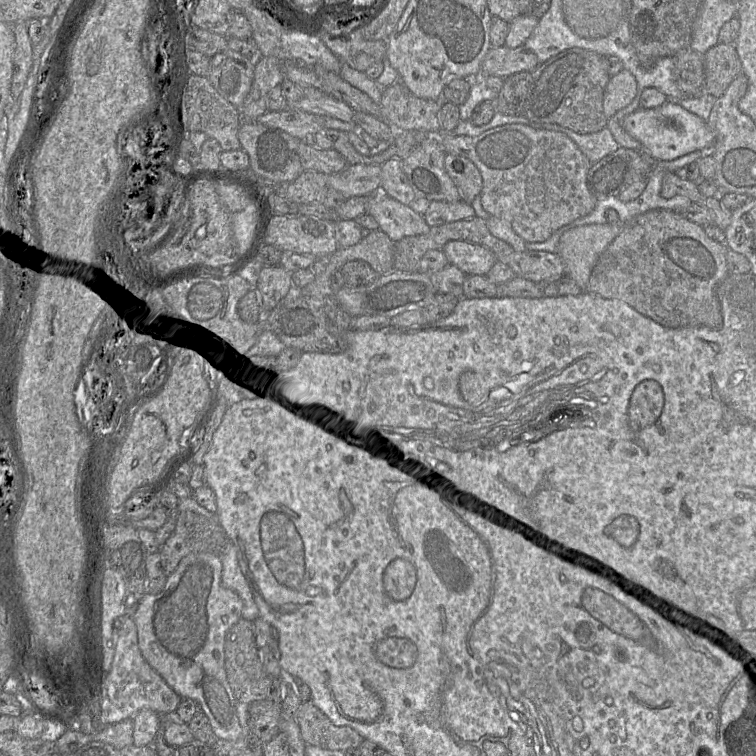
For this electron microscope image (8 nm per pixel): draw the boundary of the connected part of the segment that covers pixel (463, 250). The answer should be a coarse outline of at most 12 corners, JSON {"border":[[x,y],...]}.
{"border":[[465,241],[442,251],[466,275],[487,275],[496,255]]}

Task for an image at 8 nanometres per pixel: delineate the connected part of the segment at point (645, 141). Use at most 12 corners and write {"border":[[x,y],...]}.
{"border":[[669,100],[625,117],[657,161],[710,150],[706,121]]}

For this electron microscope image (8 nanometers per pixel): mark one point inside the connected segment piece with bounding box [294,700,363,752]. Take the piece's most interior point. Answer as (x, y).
(316, 729)

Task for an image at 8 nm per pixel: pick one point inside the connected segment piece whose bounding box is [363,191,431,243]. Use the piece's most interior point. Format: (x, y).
(397, 220)

